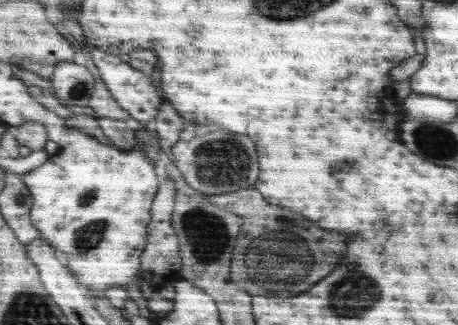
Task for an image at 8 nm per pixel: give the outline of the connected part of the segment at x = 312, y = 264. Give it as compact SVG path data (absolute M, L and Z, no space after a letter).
M253 188L203 195L203 198L222 210L242 216L242 226L230 260L230 275L231 280L251 296L285 299L307 292L311 284L331 273L344 255L347 240L343 236L311 224L301 214L267 204Z

